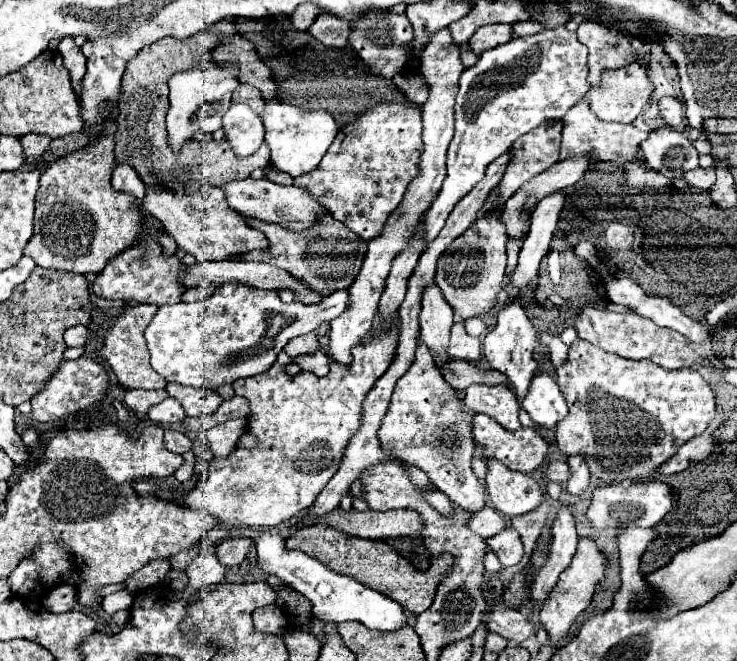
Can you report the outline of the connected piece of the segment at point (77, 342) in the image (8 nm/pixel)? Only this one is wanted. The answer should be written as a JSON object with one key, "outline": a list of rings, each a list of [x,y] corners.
{"outline":[[[84,325],[70,327],[64,333],[64,341],[68,347],[84,347],[88,343],[88,327],[84,327]]]}

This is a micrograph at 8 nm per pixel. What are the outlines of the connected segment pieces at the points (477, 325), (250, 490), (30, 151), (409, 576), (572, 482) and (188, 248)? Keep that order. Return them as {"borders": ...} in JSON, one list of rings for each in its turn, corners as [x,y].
{"borders":[[[[476,317],[476,319],[466,319],[464,325],[466,325],[466,331],[468,331],[470,335],[474,335],[474,337],[480,337],[480,335],[486,331],[486,323],[484,323],[480,317]]],[[[380,331],[368,343],[360,343],[360,347],[352,349],[352,363],[348,367],[340,367],[328,354],[329,373],[324,377],[312,373],[300,373],[296,377],[286,373],[286,365],[294,361],[294,357],[286,355],[284,351],[278,355],[276,363],[270,371],[254,375],[252,379],[240,379],[232,387],[236,395],[244,397],[250,405],[248,413],[248,431],[256,435],[258,445],[252,451],[244,451],[244,447],[234,447],[228,457],[214,457],[198,487],[194,487],[184,499],[182,505],[186,509],[208,511],[212,517],[218,519],[218,525],[226,529],[224,539],[240,537],[240,527],[248,529],[262,529],[262,527],[276,527],[278,523],[290,521],[294,515],[306,511],[324,485],[332,479],[338,471],[340,459],[346,451],[348,441],[360,429],[362,419],[362,401],[374,383],[386,373],[394,359],[394,349],[398,343],[398,335],[388,335],[388,331]]],[[[34,133],[20,137],[20,143],[22,143],[22,147],[24,147],[24,155],[26,155],[26,159],[40,157],[40,155],[48,149],[50,141],[52,141],[52,139],[50,139],[48,135],[34,135]]],[[[312,525],[312,527],[302,527],[302,529],[294,531],[286,539],[286,545],[292,551],[302,551],[302,553],[306,553],[310,557],[316,557],[322,563],[326,563],[330,569],[340,571],[344,575],[352,575],[358,581],[366,583],[368,587],[378,589],[380,593],[396,599],[412,615],[420,615],[434,601],[436,581],[434,579],[428,581],[428,575],[424,571],[418,571],[416,567],[412,567],[412,563],[408,559],[398,555],[384,541],[352,537],[348,533],[328,529],[328,525]]],[[[570,455],[568,465],[572,471],[572,477],[568,479],[566,491],[572,495],[586,493],[586,489],[590,485],[590,471],[588,471],[588,465],[584,463],[584,457],[582,455]]],[[[148,187],[144,197],[144,209],[150,215],[156,215],[166,227],[166,233],[178,243],[186,253],[192,253],[198,263],[206,261],[224,261],[224,259],[242,259],[254,249],[268,249],[268,239],[262,231],[248,227],[246,219],[240,219],[228,203],[222,189],[202,189],[194,195],[176,195],[166,189]]]]}

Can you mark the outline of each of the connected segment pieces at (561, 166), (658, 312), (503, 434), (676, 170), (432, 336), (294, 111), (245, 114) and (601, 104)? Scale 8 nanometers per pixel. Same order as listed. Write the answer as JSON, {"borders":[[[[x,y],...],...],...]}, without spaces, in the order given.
{"borders":[[[[588,157],[564,159],[564,161],[558,161],[556,165],[552,165],[550,169],[542,171],[540,175],[532,177],[528,183],[524,183],[524,185],[508,199],[508,203],[504,205],[502,219],[500,219],[500,221],[504,221],[504,225],[506,225],[506,235],[508,235],[510,239],[518,239],[518,241],[524,239],[524,237],[528,235],[528,227],[530,227],[530,221],[524,219],[524,217],[530,215],[530,211],[536,207],[536,203],[538,203],[542,197],[550,195],[550,193],[556,193],[556,191],[566,189],[566,187],[572,187],[572,185],[580,179],[580,175],[584,175],[584,171],[588,169],[588,165],[594,165],[594,161],[590,161]]],[[[616,279],[616,287],[606,287],[606,293],[612,303],[624,305],[660,327],[674,329],[692,343],[700,343],[708,337],[708,325],[700,325],[698,321],[684,315],[676,305],[670,303],[670,299],[646,293],[632,279]]],[[[474,415],[474,417],[476,417],[474,419],[474,439],[484,449],[486,459],[496,459],[508,465],[508,469],[520,471],[520,473],[532,473],[542,467],[546,453],[548,453],[548,443],[534,429],[522,427],[518,431],[506,431],[488,415]]],[[[664,125],[654,131],[640,143],[646,165],[654,171],[660,171],[668,179],[678,179],[686,171],[698,167],[698,151],[688,141],[684,133]]],[[[430,285],[430,291],[422,295],[422,313],[420,313],[420,339],[428,345],[428,349],[434,353],[436,363],[446,363],[450,357],[446,353],[448,349],[448,335],[450,327],[454,325],[454,315],[452,307],[448,307],[448,301],[444,295],[440,295],[440,289],[436,285]]],[[[266,103],[262,119],[266,125],[266,143],[272,151],[272,165],[290,177],[314,171],[338,133],[336,121],[326,111],[304,111],[290,103]]],[[[234,103],[224,115],[224,133],[236,155],[252,155],[264,141],[262,119],[244,103]]],[[[642,59],[634,61],[632,65],[624,67],[624,69],[616,69],[616,71],[606,71],[602,75],[602,83],[600,87],[594,87],[588,93],[590,99],[590,109],[604,121],[618,121],[618,123],[632,123],[642,109],[648,105],[648,97],[652,93],[652,83],[646,75],[646,65],[642,63]]]]}

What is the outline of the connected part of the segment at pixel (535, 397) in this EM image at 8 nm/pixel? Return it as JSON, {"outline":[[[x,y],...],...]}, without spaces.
{"outline":[[[546,373],[532,379],[532,387],[522,401],[522,407],[534,423],[548,429],[554,429],[558,421],[568,415],[568,405],[564,403],[558,383]]]}

